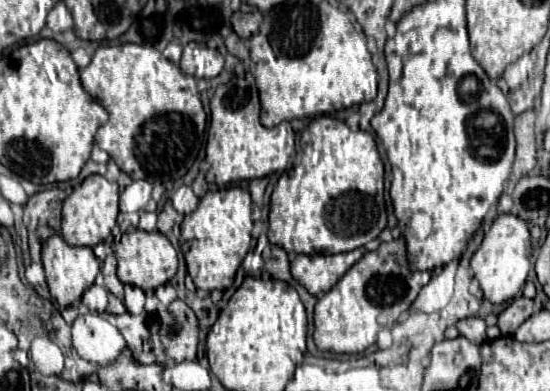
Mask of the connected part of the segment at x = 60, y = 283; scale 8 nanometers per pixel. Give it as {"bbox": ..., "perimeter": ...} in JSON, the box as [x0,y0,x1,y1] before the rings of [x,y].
{"bbox":[42,236,100,306],"perimeter":[[[50,236],[42,248],[42,264],[46,270],[46,282],[50,288],[52,298],[58,306],[70,306],[72,302],[80,300],[86,288],[90,288],[100,272],[100,262],[94,256],[92,248],[86,246],[70,246],[62,236]]]}

